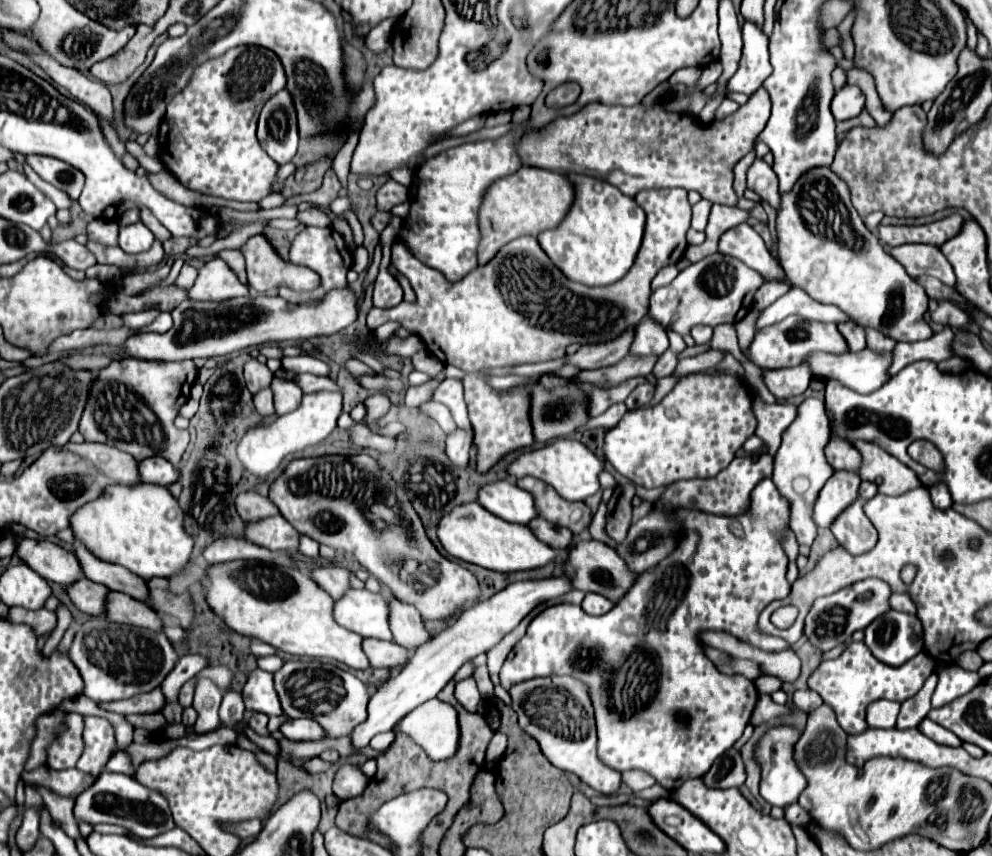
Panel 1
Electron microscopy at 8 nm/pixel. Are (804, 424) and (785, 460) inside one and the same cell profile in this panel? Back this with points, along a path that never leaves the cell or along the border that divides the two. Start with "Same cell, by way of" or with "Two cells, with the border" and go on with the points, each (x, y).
Same cell, by way of (799, 442)

